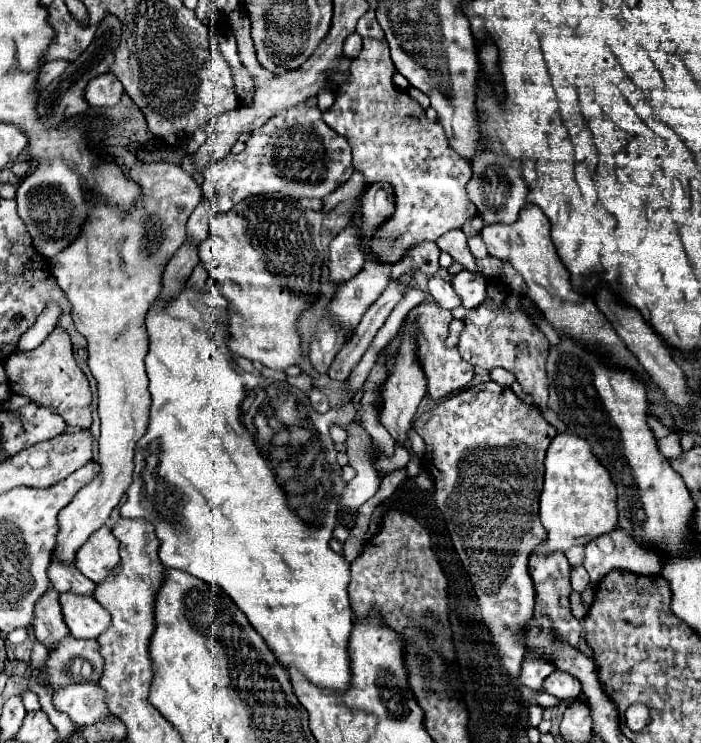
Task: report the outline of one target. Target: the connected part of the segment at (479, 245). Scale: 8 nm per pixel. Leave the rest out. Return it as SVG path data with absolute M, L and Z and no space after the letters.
M479 235L469 237L469 239L467 239L467 243L469 243L469 249L471 249L471 253L473 253L473 257L475 257L475 259L483 259L483 257L487 257L487 255L489 255L489 253L487 253L487 249L485 249L483 239L481 239Z

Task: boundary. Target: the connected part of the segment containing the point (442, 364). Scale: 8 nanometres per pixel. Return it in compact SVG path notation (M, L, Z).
M433 301L429 303L421 303L417 305L405 319L405 323L415 323L417 325L417 343L419 343L419 363L427 375L427 389L429 389L429 397L435 401L441 401L465 387L469 387L471 379L473 379L473 365L465 363L465 359L461 359L457 347L449 347L445 343L447 335L449 335L449 321L451 321L451 311L445 311L441 307L437 307Z

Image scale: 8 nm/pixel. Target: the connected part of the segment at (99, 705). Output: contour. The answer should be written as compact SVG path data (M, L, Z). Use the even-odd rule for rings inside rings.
M77 683L59 689L53 693L53 701L77 727L95 725L113 715L105 703L105 689L95 683Z

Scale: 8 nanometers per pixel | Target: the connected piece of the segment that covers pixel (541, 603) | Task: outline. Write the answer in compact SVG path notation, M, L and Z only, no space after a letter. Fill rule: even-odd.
M535 553L529 559L529 569L531 569L531 577L535 583L535 615L547 615L553 621L555 633L561 641L571 643L573 647L577 647L579 637L581 637L581 623L571 615L569 609L569 593L571 593L571 583L569 583L569 563L565 559L563 553L553 553L553 555L543 555L543 553Z

